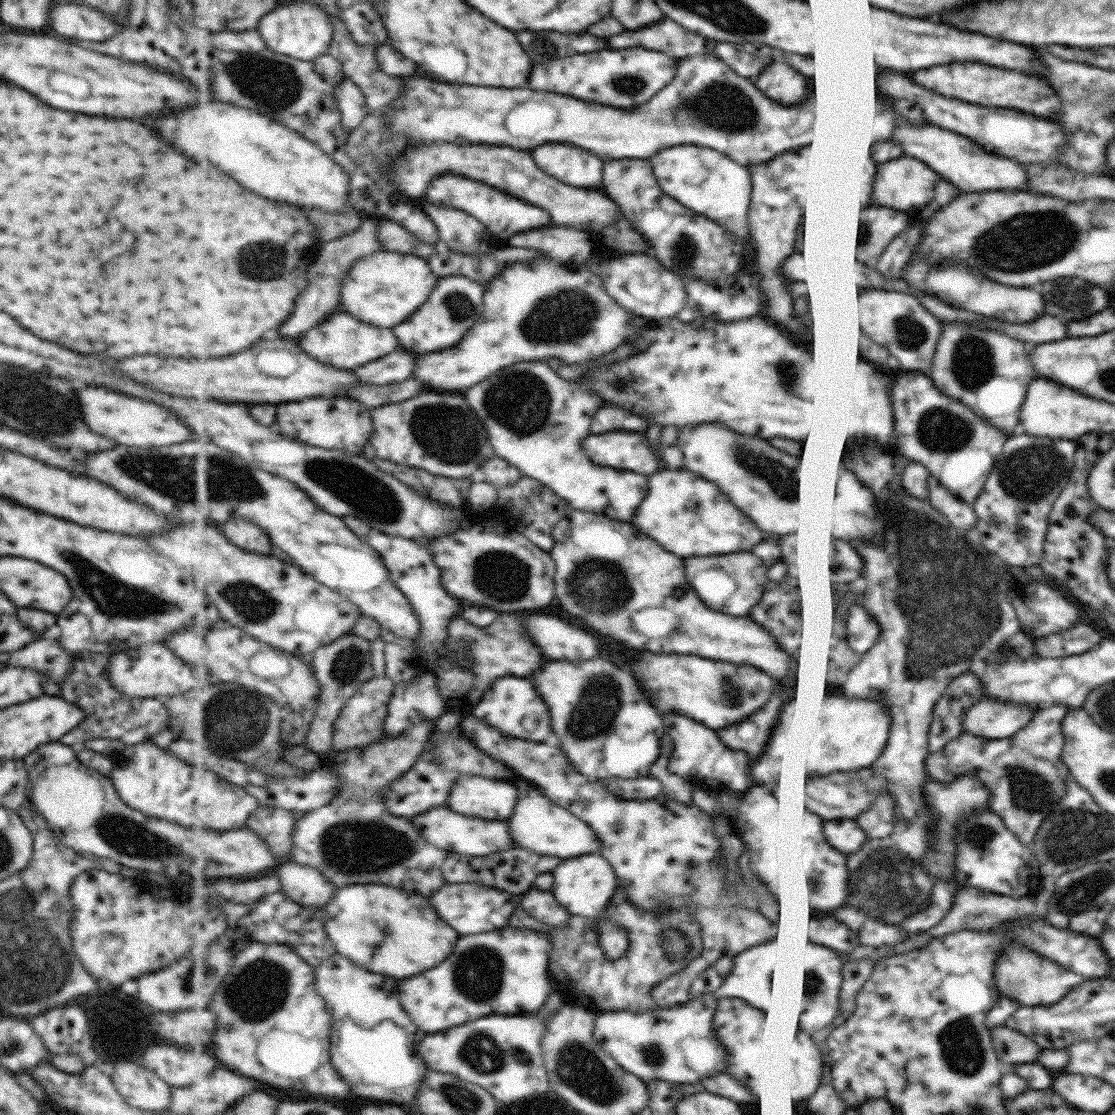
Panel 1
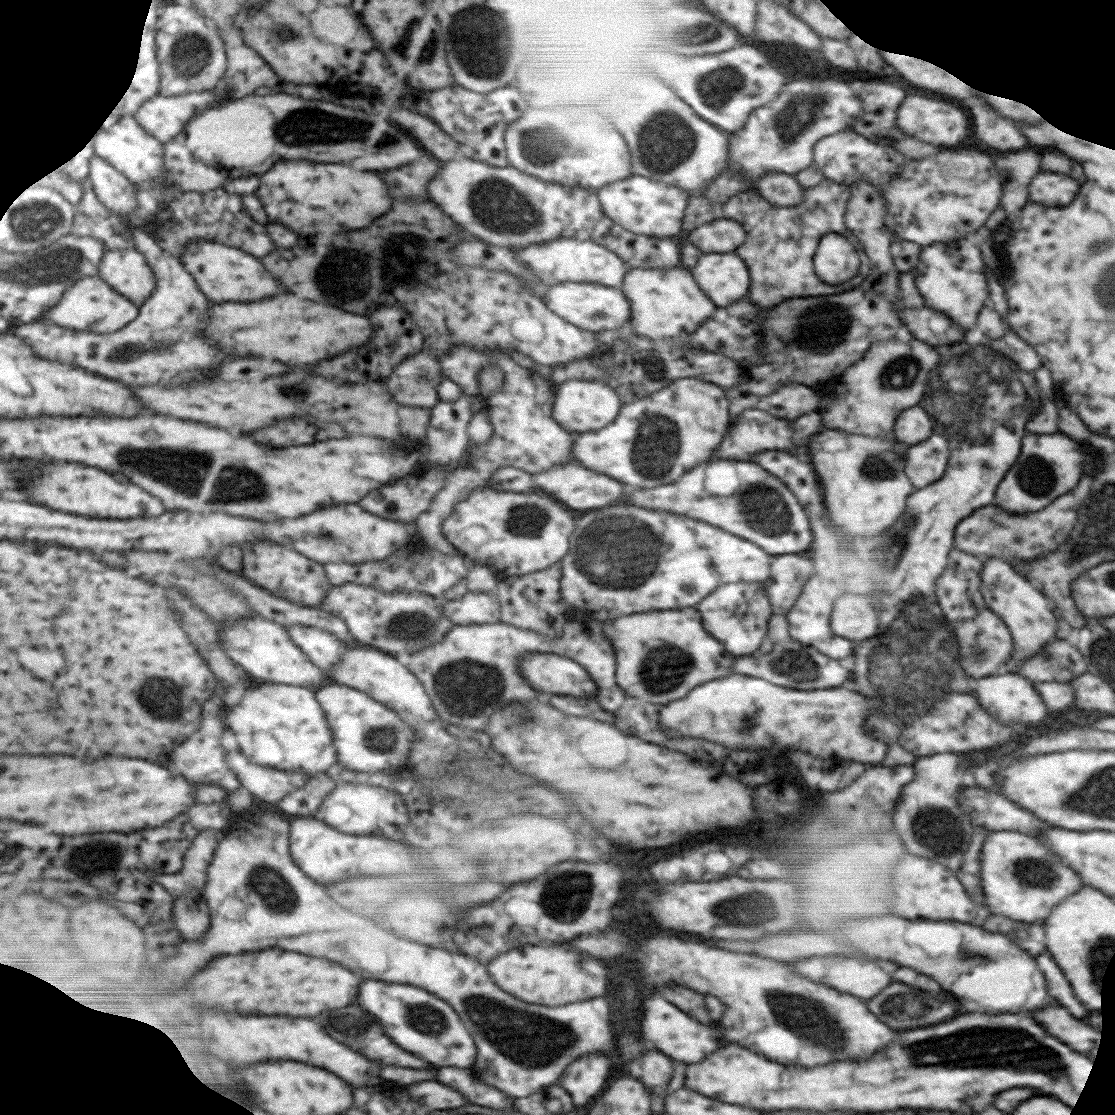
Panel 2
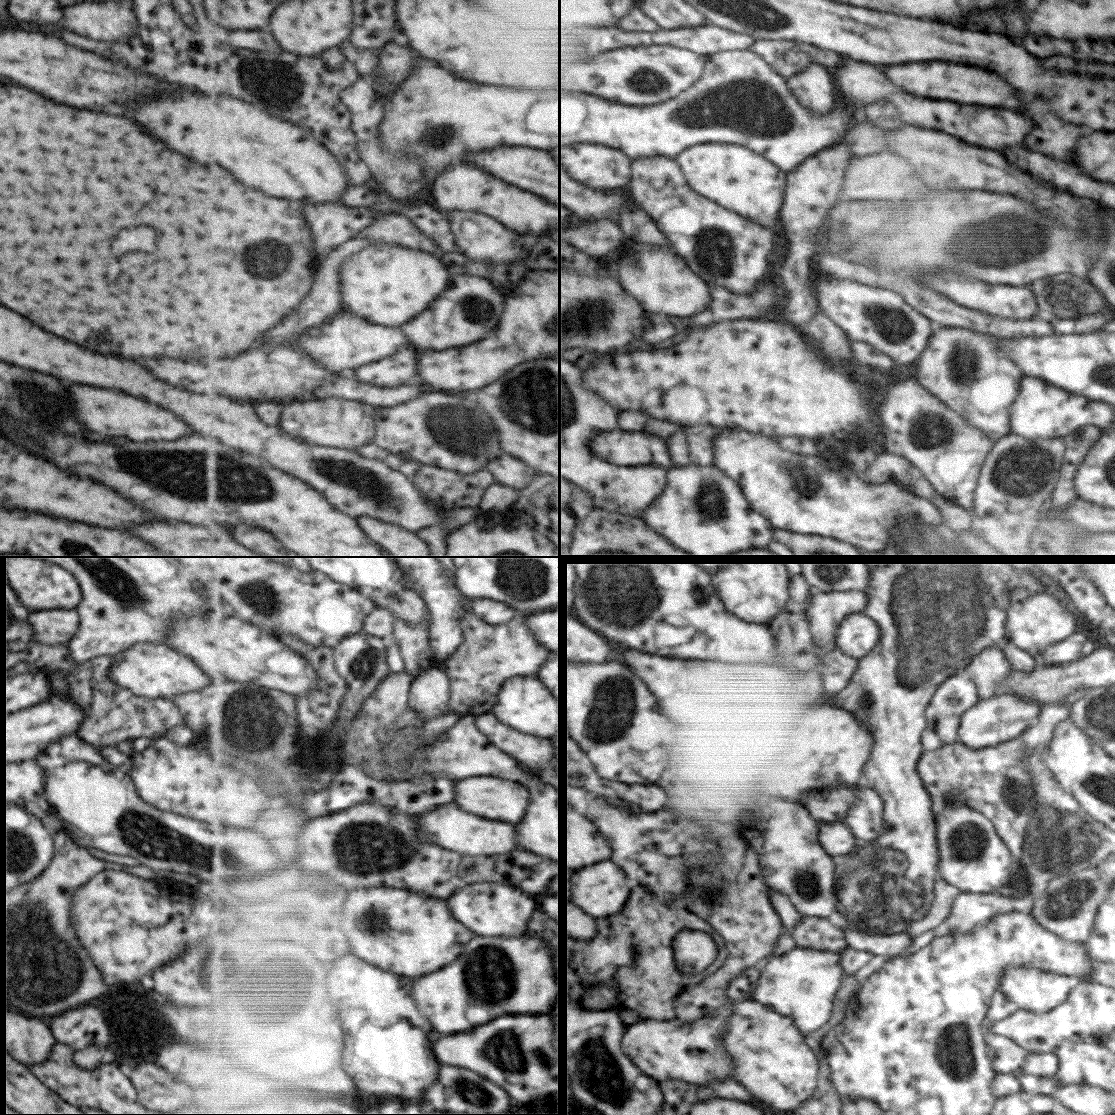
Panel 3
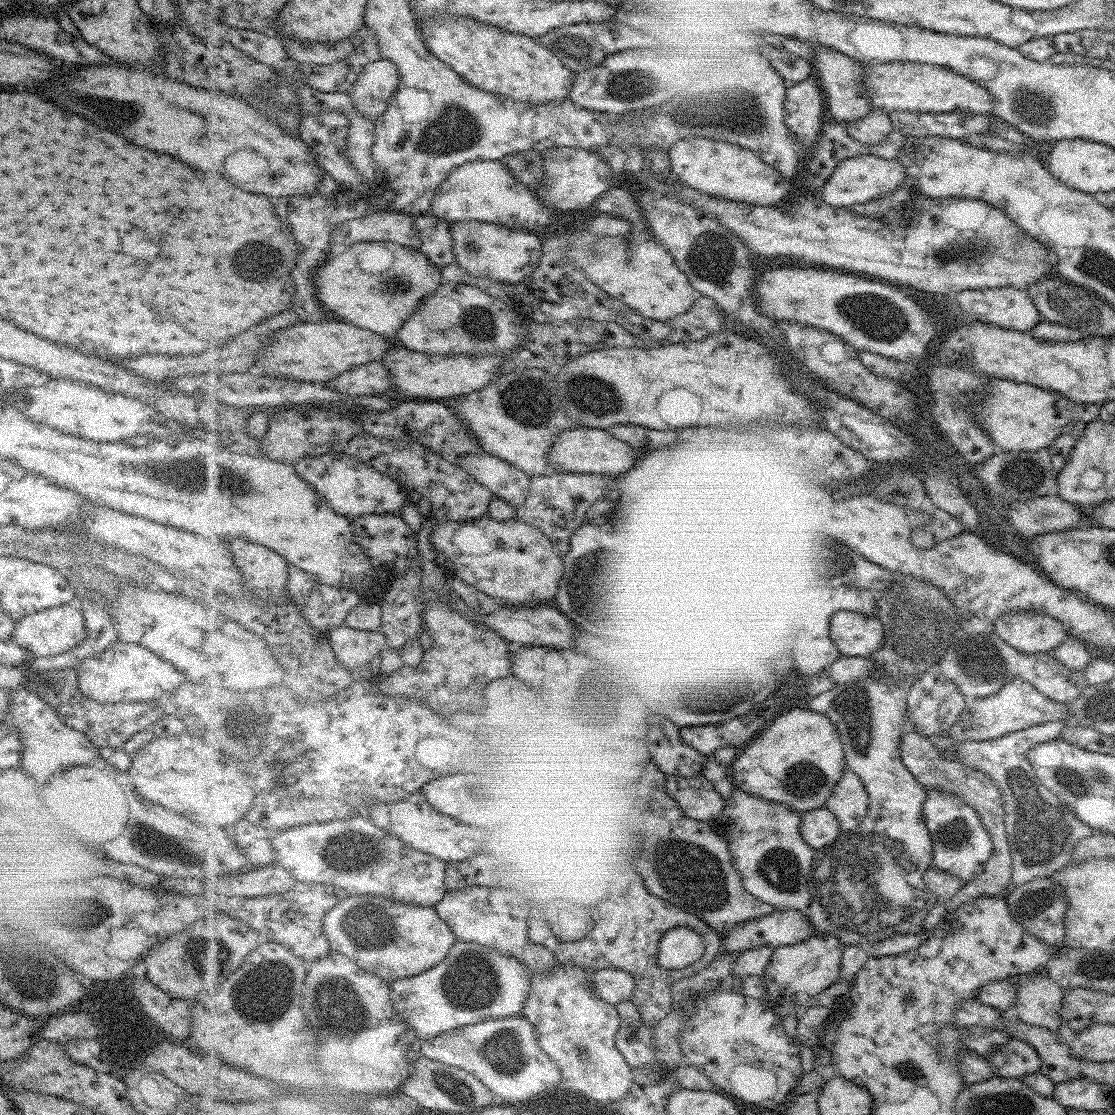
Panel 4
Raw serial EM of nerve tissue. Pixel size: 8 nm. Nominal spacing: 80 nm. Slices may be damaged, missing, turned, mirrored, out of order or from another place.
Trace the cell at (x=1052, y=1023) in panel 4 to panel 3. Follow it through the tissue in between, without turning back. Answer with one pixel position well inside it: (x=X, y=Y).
(x=1033, y=990)

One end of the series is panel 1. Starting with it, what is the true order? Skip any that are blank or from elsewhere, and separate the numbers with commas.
1, 3, 2, 4

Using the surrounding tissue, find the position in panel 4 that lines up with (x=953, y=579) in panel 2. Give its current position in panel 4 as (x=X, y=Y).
(x=925, y=708)

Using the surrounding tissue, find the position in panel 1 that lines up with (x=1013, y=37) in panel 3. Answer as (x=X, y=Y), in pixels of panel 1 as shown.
(x=1035, y=41)

